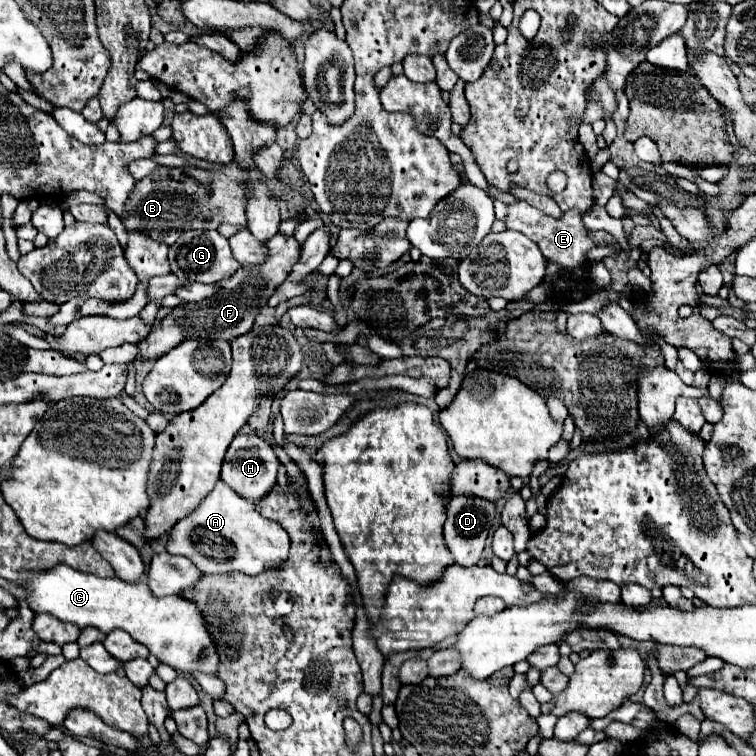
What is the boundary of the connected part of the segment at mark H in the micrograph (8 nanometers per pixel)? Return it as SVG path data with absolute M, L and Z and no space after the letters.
M239 433L223 459L223 469L221 469L221 479L239 495L243 495L243 499L251 499L251 501L259 501L261 497L265 497L273 485L277 483L277 471L279 471L279 459L275 455L275 451L269 447L267 441L253 437L253 435L243 435Z

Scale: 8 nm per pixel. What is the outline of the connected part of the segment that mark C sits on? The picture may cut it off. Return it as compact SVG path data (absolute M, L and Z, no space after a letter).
M57 565L43 573L31 573L27 585L23 587L27 603L35 613L51 613L61 621L69 621L83 627L97 627L103 633L113 629L127 631L135 641L147 645L147 649L165 665L181 673L203 671L215 675L217 651L207 633L207 625L195 603L171 595L153 597L145 583L127 583L117 577L99 579L89 573L75 571L67 565Z

